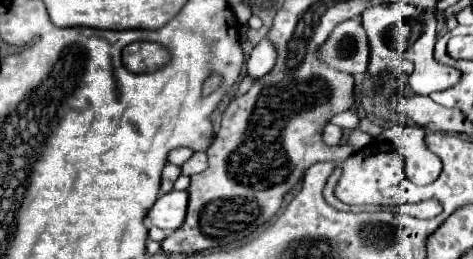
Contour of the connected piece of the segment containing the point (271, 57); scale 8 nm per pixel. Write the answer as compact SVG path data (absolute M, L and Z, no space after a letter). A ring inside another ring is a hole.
M261 40L249 60L247 60L247 76L251 76L253 80L259 80L263 78L267 72L271 72L271 68L275 66L275 60L277 60L277 52L275 52L275 46L269 42L269 40Z

